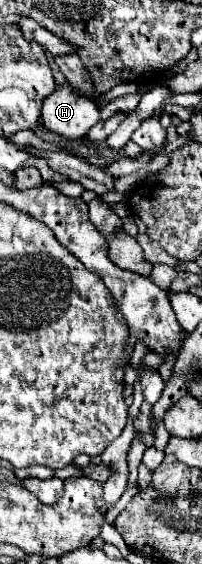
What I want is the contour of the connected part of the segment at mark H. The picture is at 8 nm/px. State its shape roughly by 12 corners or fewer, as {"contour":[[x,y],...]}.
{"contour":[[63,83],[43,99],[43,127],[79,139],[101,115]]}

